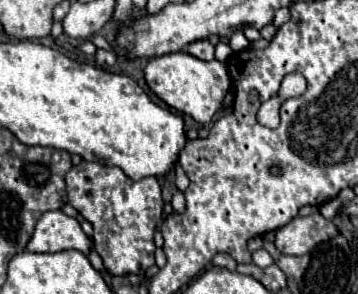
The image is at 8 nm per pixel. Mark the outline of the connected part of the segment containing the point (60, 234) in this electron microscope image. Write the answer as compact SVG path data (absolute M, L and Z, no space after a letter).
M50 210L38 220L34 236L26 248L30 252L62 252L74 248L88 256L90 246L92 242L76 218L66 216L62 210Z

